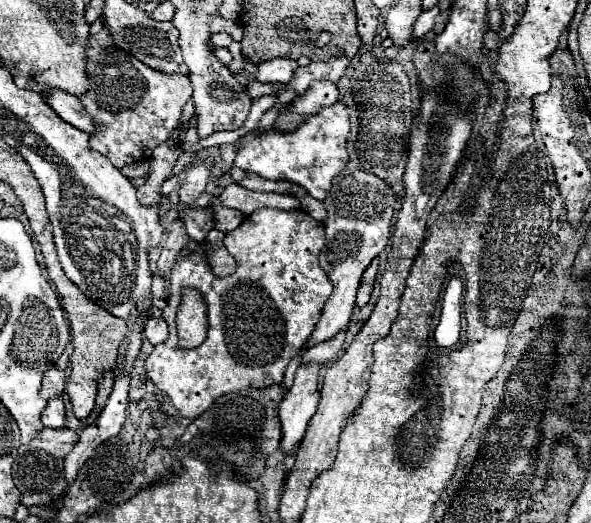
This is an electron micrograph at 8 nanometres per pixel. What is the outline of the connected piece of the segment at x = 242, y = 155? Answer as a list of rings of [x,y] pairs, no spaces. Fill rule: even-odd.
[[[336,102],[330,108],[318,112],[318,116],[310,116],[310,120],[304,120],[302,126],[294,132],[282,134],[276,128],[270,128],[268,132],[248,134],[240,138],[236,142],[238,154],[234,166],[256,172],[258,176],[268,180],[296,182],[304,186],[312,198],[324,200],[332,186],[332,178],[340,174],[348,162],[348,150],[346,150],[348,134],[350,134],[348,108]]]

